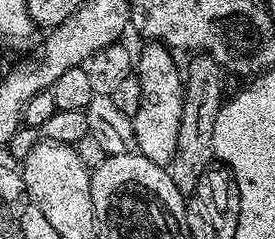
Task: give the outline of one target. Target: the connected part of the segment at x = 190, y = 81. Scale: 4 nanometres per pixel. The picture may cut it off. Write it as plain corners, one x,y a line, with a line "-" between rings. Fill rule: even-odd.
197,52
196,57
186,65
184,82
184,102
182,103
182,119
178,123
178,143
174,147
174,159
166,166
170,179
174,179
174,187
185,195
195,194
198,179
202,171
206,171
214,163
212,144
214,143
214,122
218,119
218,111
226,100
224,93
225,70
209,53

